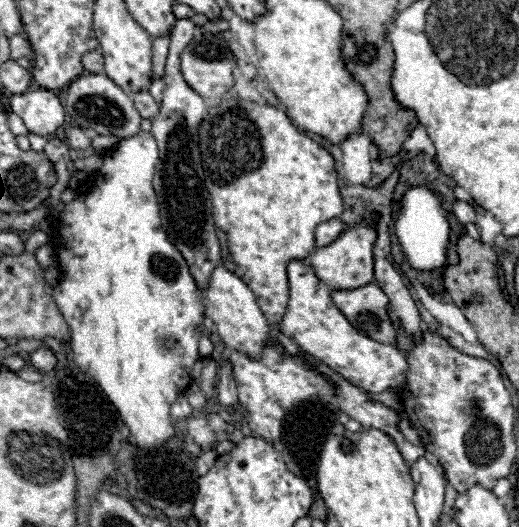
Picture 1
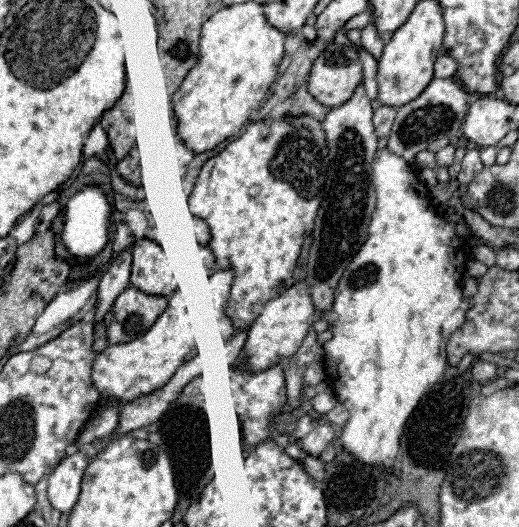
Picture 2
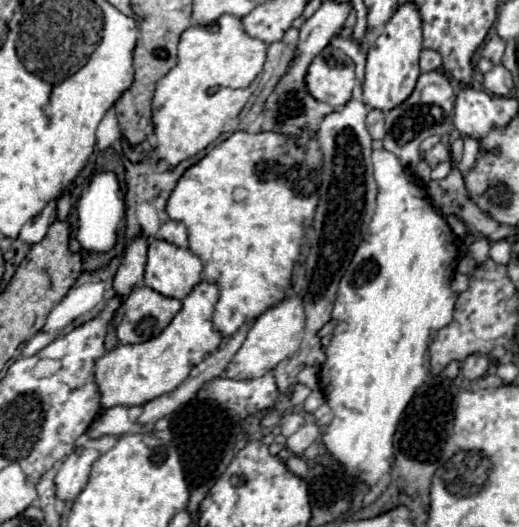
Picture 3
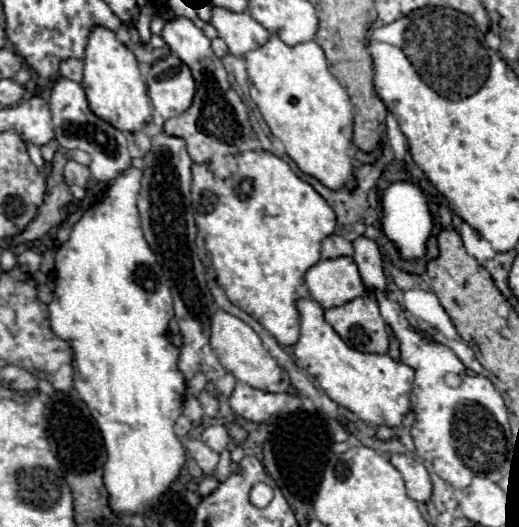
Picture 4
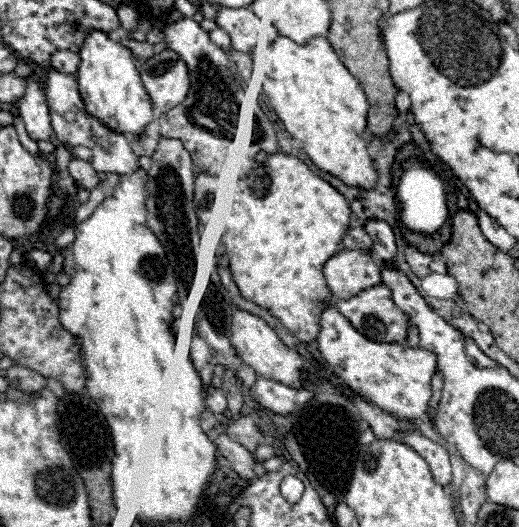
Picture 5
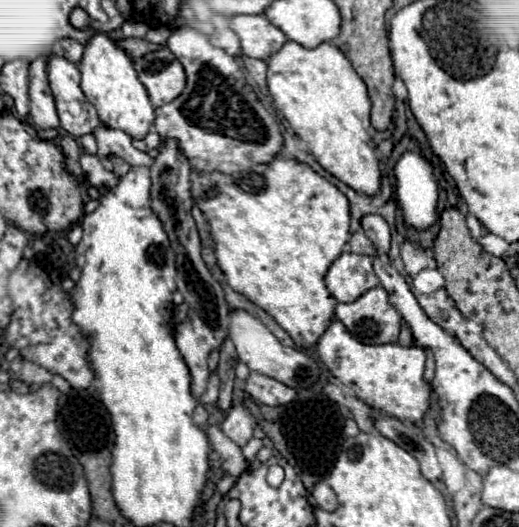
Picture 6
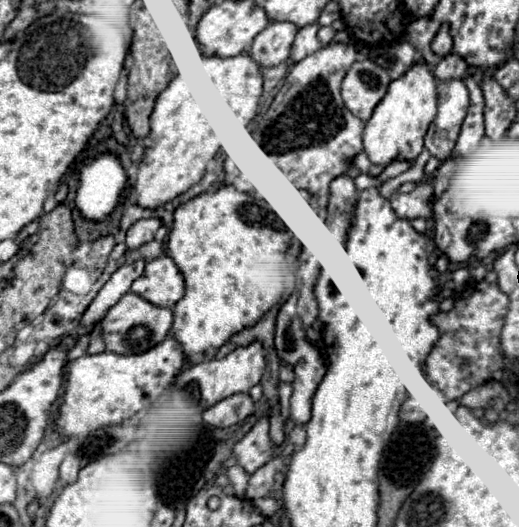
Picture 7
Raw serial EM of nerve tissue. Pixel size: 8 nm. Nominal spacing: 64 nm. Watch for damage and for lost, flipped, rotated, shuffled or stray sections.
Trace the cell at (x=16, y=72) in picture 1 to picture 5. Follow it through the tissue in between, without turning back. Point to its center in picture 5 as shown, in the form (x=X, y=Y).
(x=10, y=88)

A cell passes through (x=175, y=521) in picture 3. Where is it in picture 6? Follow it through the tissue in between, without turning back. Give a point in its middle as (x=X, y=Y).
(x=326, y=498)

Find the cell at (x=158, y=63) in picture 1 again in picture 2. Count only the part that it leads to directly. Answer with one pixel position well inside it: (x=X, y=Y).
(x=370, y=39)

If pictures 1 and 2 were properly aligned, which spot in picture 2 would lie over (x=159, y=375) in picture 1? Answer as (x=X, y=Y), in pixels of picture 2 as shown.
(x=361, y=384)

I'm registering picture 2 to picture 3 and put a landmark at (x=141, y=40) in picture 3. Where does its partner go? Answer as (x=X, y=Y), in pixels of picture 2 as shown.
(x=160, y=35)

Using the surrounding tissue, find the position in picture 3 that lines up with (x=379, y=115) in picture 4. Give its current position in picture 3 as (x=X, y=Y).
(x=125, y=101)

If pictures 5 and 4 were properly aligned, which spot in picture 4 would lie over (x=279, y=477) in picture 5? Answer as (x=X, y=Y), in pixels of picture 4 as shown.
(x=247, y=481)

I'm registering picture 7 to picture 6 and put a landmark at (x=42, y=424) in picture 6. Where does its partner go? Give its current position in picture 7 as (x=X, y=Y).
(x=446, y=463)

